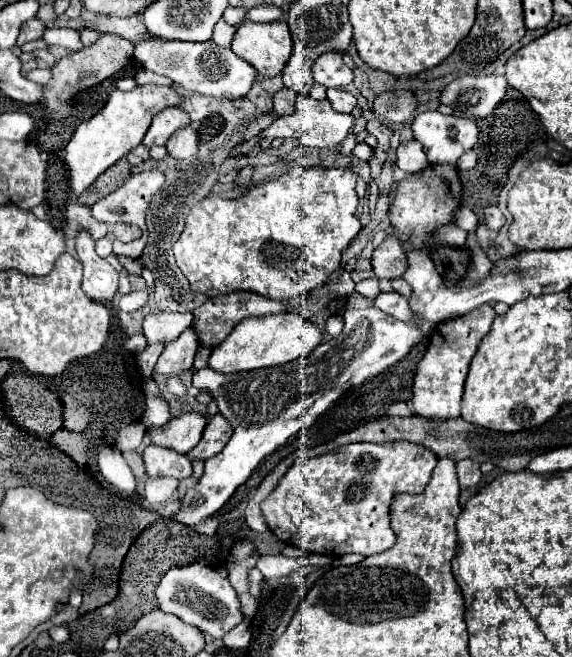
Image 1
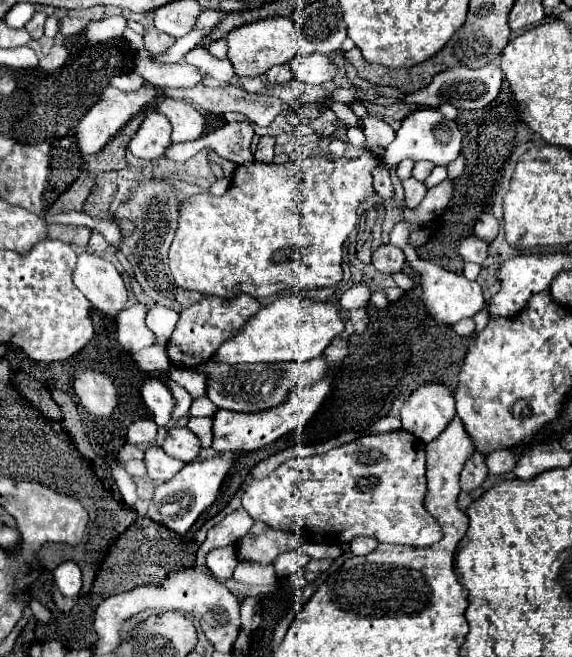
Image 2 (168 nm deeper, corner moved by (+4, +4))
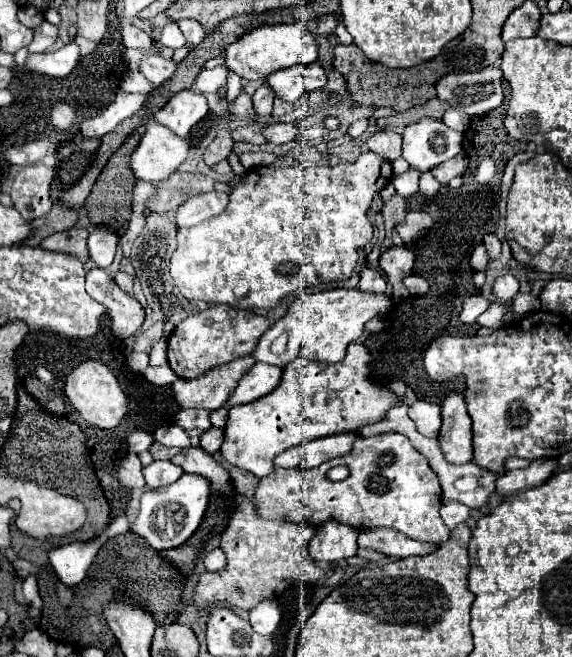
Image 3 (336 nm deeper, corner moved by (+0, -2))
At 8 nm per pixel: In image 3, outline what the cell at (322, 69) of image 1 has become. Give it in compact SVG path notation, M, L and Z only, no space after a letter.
M313 62L309 66L293 66L281 72L273 72L269 78L265 78L265 82L277 98L285 102L297 102L299 96L323 88L327 76L323 66L319 62Z

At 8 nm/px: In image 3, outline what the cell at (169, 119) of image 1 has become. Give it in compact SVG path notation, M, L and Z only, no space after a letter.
M149 122L147 130L131 156L135 176L145 182L167 180L187 158L189 144L169 128Z

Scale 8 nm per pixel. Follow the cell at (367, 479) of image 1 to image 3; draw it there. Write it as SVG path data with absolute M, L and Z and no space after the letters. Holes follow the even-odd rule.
M397 432L377 434L371 438L357 436L351 454L323 462L321 466L303 472L299 468L277 468L271 476L261 478L255 492L257 508L263 518L277 520L279 516L307 522L313 528L327 520L339 520L355 528L395 528L413 540L421 542L447 542L449 528L439 516L441 508L441 484L431 470L427 458L413 448L407 436ZM333 466L347 466L349 476L345 480L327 480L327 472Z

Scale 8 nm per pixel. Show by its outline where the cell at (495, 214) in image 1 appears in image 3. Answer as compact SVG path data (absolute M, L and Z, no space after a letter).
M487 234L487 236L483 238L483 244L485 244L485 248L487 248L489 260L491 260L491 262L497 260L499 254L501 254L501 242L499 242L499 238L497 238L495 234Z

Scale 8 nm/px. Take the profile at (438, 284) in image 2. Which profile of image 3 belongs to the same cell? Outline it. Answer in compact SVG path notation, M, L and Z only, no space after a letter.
M481 294L477 296L469 296L465 302L463 302L463 310L461 310L461 322L465 324L473 324L485 310L489 308L489 300L483 298Z

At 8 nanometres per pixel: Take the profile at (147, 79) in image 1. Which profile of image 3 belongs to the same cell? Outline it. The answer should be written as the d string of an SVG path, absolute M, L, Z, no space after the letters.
M217 66L213 70L201 70L201 74L197 76L193 90L209 94L209 92L219 92L221 88L225 88L227 84L227 76L229 76L229 68L227 66Z

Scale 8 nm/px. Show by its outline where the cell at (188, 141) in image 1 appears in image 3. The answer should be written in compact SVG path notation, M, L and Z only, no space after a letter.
M185 90L177 92L177 96L171 96L165 108L161 108L155 114L155 120L167 128L171 128L177 136L189 138L189 130L203 118L207 116L207 100L203 94Z

